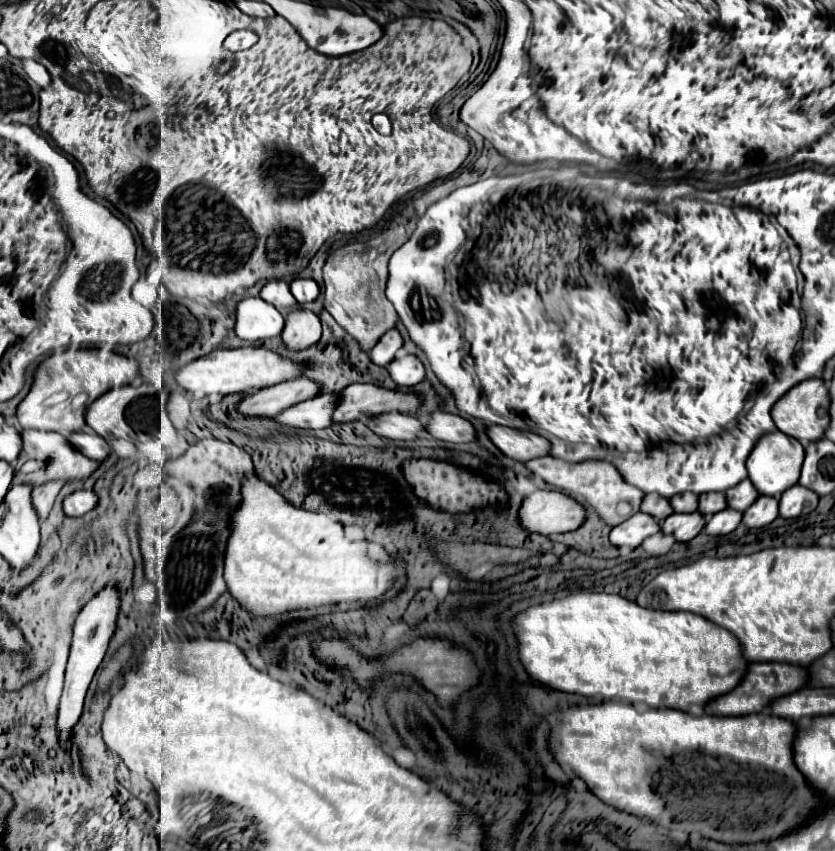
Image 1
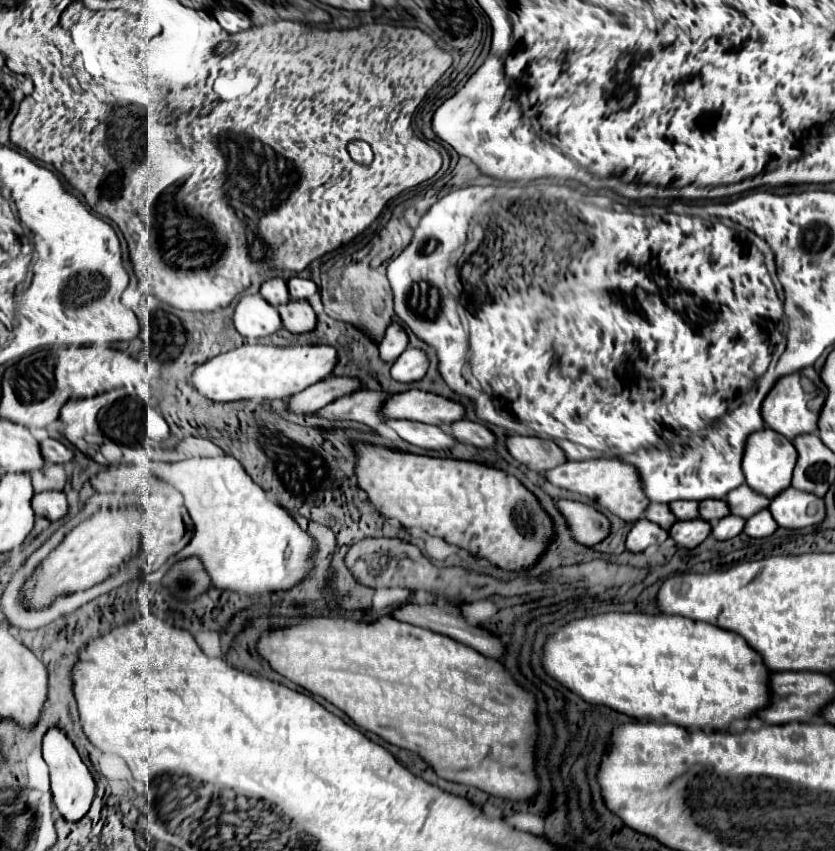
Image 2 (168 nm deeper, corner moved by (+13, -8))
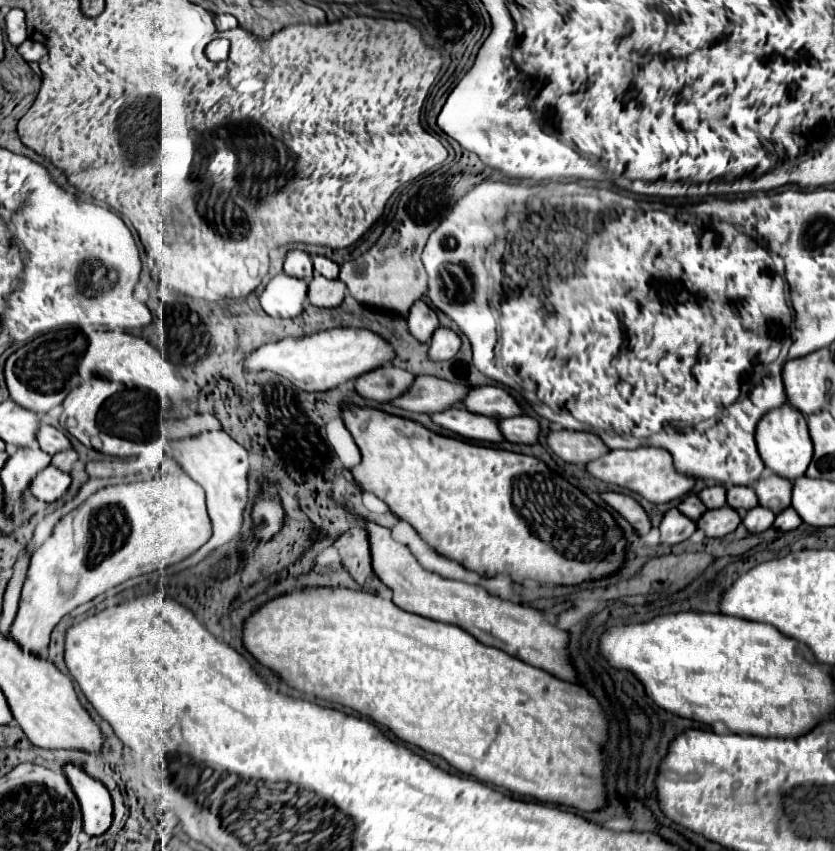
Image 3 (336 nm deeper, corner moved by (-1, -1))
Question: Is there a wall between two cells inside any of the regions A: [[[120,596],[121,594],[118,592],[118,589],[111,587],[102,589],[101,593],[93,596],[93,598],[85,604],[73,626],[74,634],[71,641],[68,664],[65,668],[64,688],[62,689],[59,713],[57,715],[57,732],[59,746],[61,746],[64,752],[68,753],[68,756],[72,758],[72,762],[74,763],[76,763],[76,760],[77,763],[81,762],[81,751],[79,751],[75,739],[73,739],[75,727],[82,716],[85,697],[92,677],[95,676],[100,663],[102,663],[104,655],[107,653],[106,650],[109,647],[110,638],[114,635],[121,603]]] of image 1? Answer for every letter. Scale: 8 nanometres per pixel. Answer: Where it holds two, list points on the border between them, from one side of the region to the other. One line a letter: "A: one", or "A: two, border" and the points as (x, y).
A: one

